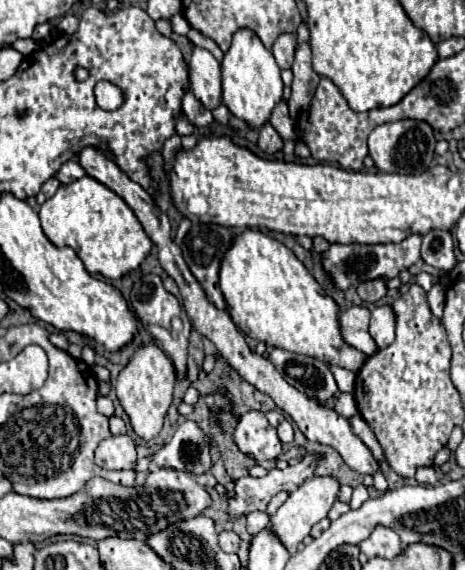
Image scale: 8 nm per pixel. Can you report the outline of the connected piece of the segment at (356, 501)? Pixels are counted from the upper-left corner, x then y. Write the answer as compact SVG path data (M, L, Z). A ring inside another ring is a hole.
M358 485L358 487L354 489L352 499L350 499L350 507L352 507L352 509L358 509L368 497L370 497L370 495L368 495L368 489L366 489L364 485Z

